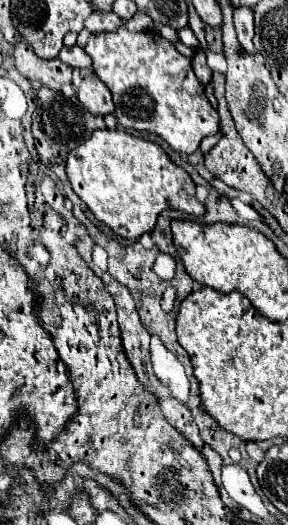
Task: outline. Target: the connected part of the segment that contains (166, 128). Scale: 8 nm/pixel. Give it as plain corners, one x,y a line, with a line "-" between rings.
119,27
113,33
93,33
85,45
85,51
93,59
95,75
109,87
115,103
115,117
125,129
151,131
161,135
175,151
193,153
199,149
199,143
207,135
215,135
219,131
219,113
205,97
205,87
195,77
191,59
181,55
167,39
163,39
157,31
129,31
127,27

